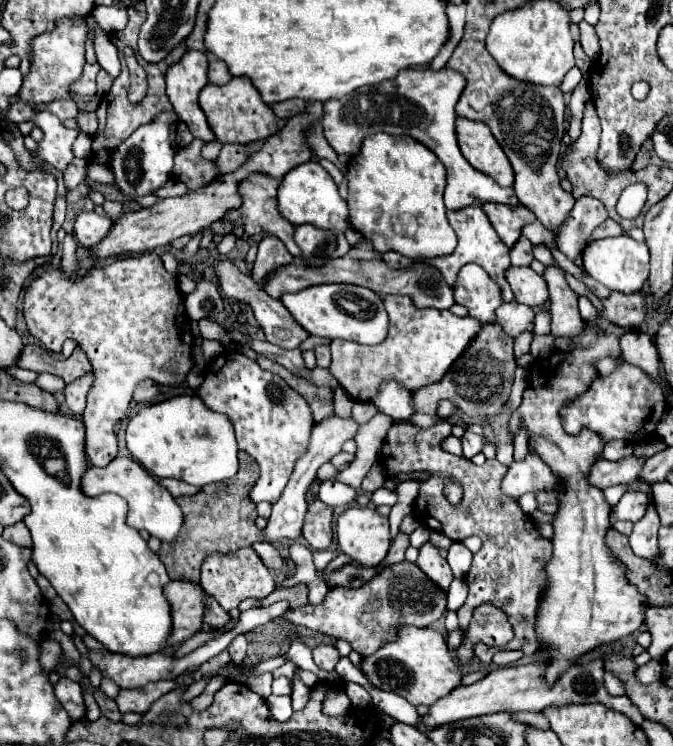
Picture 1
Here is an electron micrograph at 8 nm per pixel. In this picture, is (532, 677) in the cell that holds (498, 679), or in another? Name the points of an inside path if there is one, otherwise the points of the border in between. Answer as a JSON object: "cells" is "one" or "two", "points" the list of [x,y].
{"cells":"one","points":[[506,684]]}

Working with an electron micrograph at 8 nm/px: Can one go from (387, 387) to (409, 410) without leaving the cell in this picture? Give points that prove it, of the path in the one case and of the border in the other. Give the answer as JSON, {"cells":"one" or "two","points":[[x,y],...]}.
{"cells":"one","points":[[399,399]]}

